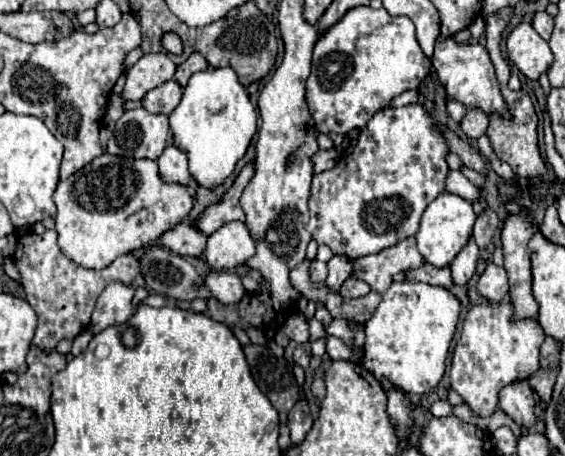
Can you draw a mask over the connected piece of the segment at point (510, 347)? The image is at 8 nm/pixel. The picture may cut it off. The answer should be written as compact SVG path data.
M510 301L472 305L464 317L460 341L452 355L452 389L464 399L474 415L490 417L498 407L502 387L522 379L528 381L534 371L538 371L542 339L546 339L546 335L540 323L536 319L516 319Z

